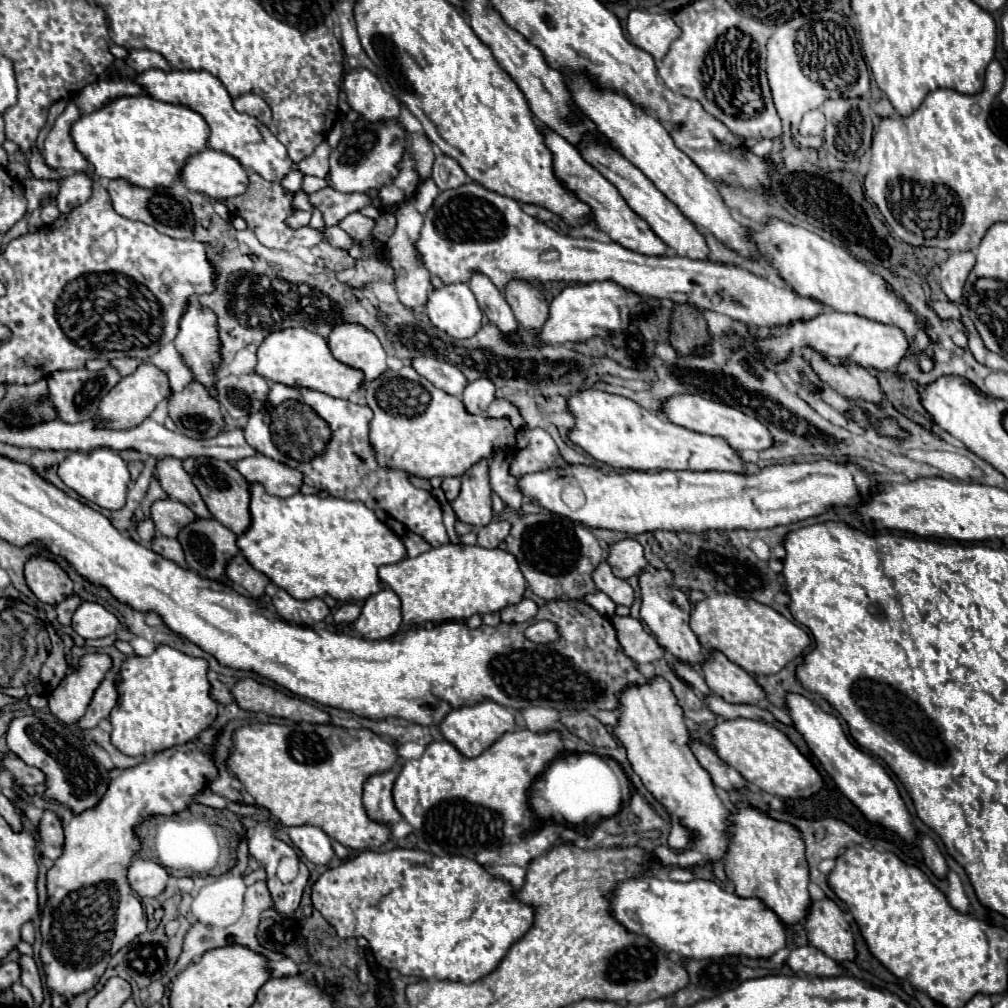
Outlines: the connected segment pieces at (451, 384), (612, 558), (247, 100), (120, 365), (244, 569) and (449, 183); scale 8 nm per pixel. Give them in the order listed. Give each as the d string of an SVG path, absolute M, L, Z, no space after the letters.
M428 356L412 358L412 368L420 376L430 380L434 386L438 386L454 396L460 396L462 390L466 388L466 382L468 382L456 366L450 366L448 362L440 362L436 358L428 358Z
M632 538L608 544L606 562L610 564L612 572L618 578L636 576L648 566L648 562L644 558L644 552L642 552L642 544L632 540Z
M242 94L242 96L238 96L236 100L234 100L234 108L238 110L238 112L246 112L246 114L250 114L250 116L256 116L262 124L270 124L270 118L272 118L272 114L270 114L270 108L268 108L268 104L258 96L258 94Z
M118 358L118 360L112 360L110 362L114 368L118 368L118 372L122 376L128 376L128 374L134 374L136 368L142 364L142 360L136 360L136 358Z
M238 554L238 558L234 558L234 562L230 562L230 570L226 570L226 574L230 574L230 580L236 586L248 590L256 598L264 596L266 586L270 584L270 578L266 574L254 570L252 564L242 554Z
M438 156L432 168L432 180L436 182L436 186L440 190L450 190L454 186L460 186L466 182L466 174L464 170L458 166L458 162L454 162L454 158L450 156Z

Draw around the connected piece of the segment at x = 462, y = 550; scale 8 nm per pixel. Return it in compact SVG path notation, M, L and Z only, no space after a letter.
M446 544L440 548L432 548L416 558L404 558L396 564L382 566L378 570L382 582L392 588L402 602L402 622L406 626L422 624L422 622L448 622L448 620L468 620L474 614L500 612L506 606L514 606L522 600L526 592L526 580L520 572L520 566L508 550L502 548L482 548L468 544Z

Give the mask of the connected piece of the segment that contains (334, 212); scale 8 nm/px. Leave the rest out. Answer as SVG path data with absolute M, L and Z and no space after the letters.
M330 186L310 194L308 200L322 212L326 228L338 226L348 214L358 212L370 204L370 198L366 194L338 194L336 190L330 190Z

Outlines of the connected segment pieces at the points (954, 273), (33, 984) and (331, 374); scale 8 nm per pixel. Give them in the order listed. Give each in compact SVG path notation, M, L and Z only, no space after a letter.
M952 252L944 264L940 264L940 284L948 300L956 302L962 298L962 286L976 262L972 252Z
M20 956L20 966L22 966L22 984L32 992L34 1004L40 1006L44 1000L44 992L42 992L42 980L36 962L30 956Z
M288 328L268 334L258 348L256 374L288 386L314 388L332 398L350 398L364 386L364 372L332 358L328 342L318 332L306 328Z

